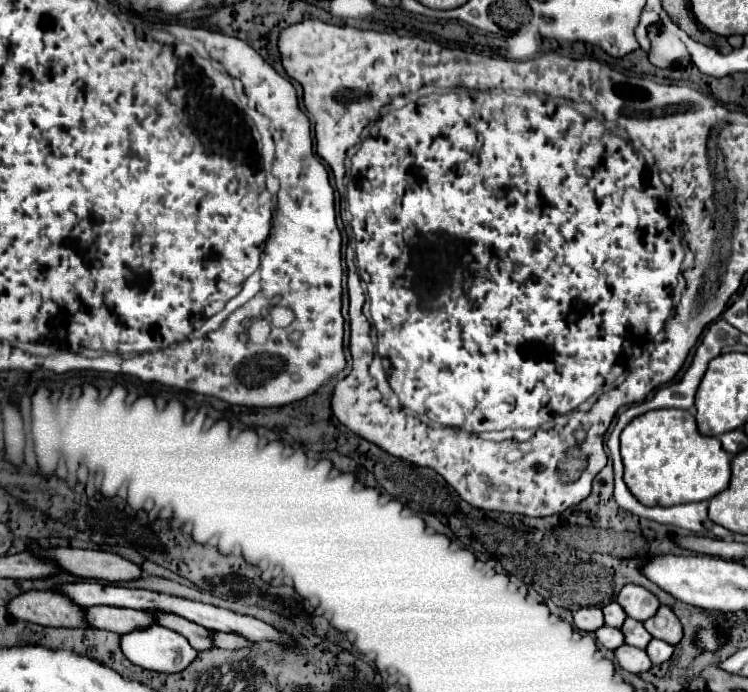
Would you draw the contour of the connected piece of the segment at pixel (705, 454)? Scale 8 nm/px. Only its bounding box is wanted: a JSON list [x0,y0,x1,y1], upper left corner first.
[620,409,730,507]

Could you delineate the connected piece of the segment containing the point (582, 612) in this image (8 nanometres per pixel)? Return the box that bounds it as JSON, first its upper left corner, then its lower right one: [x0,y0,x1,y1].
[574,607,604,631]

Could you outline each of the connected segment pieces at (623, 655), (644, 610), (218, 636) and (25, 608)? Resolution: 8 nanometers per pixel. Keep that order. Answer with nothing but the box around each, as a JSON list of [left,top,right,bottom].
[[614,645,652,675],[616,585,660,621],[214,631,254,649],[8,591,88,627]]

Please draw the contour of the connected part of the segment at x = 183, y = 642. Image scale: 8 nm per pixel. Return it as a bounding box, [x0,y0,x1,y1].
[122,625,198,673]

